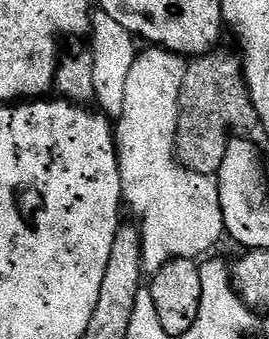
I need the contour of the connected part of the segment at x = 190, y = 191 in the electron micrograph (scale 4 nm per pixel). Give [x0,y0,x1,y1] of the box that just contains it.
[114,46,224,274]

